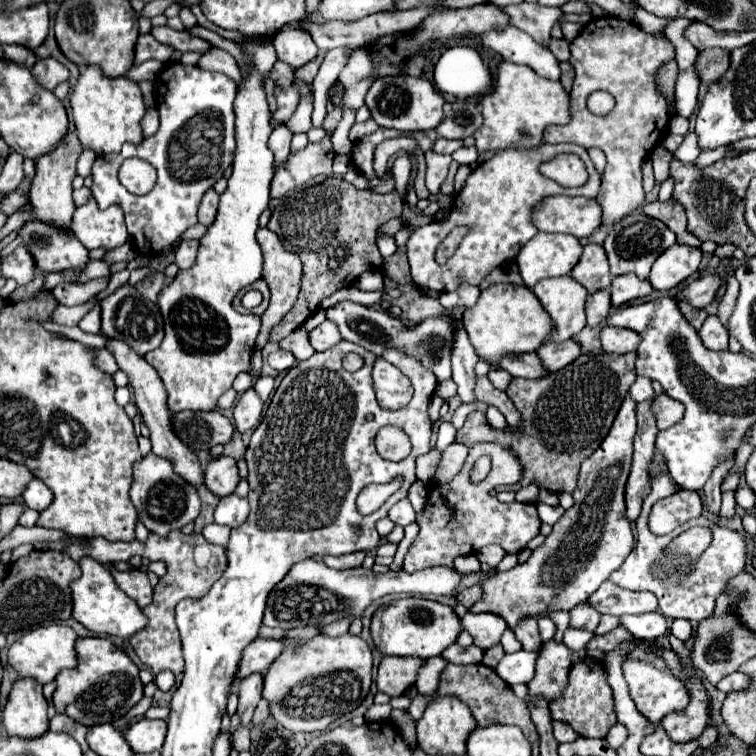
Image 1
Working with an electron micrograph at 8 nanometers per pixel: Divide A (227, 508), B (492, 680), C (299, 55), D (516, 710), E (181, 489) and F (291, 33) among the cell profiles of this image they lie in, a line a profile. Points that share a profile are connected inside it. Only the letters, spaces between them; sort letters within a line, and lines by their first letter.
A
B D
C F
E

